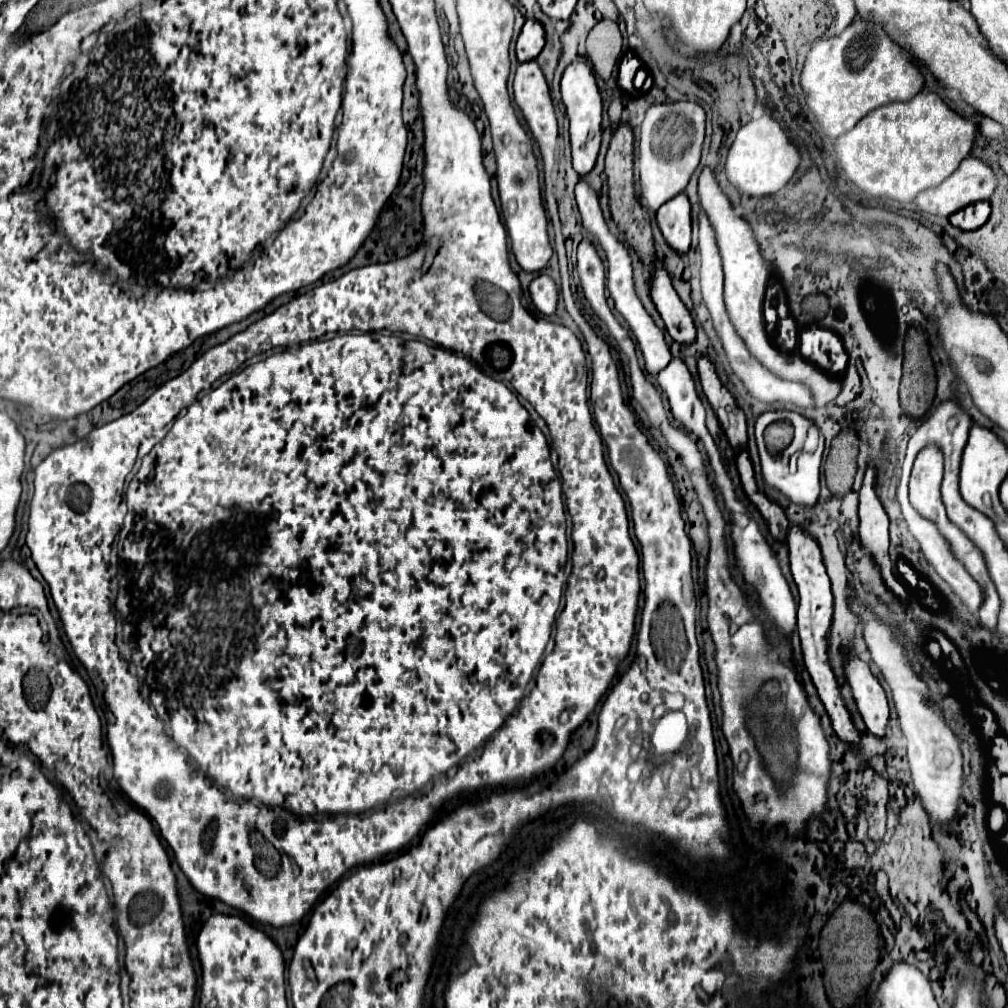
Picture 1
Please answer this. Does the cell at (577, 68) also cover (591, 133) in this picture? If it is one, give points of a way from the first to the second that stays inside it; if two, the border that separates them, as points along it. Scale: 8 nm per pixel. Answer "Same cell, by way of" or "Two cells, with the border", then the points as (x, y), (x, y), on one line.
Same cell, by way of (592, 132)

